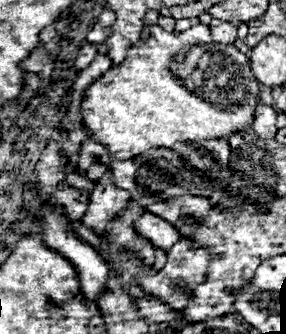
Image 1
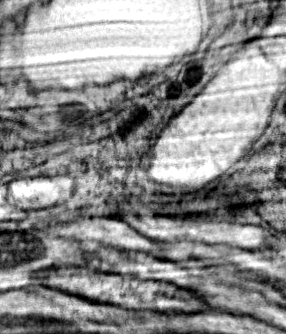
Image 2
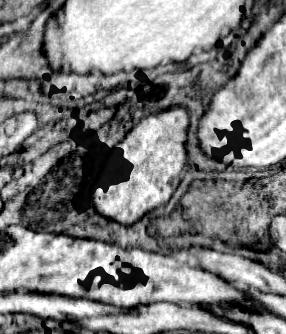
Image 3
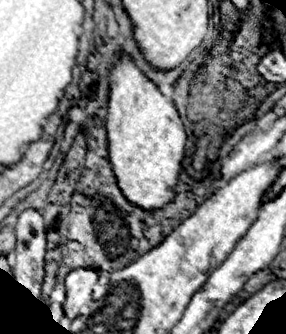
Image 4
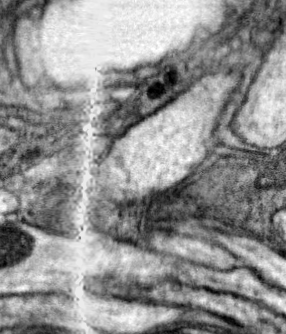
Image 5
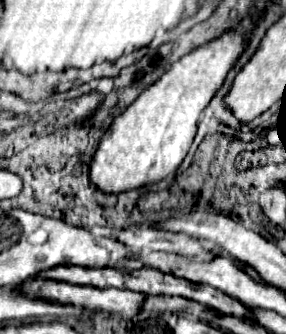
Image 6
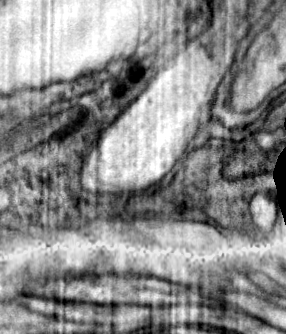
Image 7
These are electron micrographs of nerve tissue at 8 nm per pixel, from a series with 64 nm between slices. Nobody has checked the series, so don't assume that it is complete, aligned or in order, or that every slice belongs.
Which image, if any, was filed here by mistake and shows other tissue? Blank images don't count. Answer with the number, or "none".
1

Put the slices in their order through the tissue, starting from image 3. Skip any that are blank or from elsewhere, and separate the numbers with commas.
3, 4, 5, 6, 7, 2

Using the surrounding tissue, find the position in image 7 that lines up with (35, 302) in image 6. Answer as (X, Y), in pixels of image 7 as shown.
(41, 319)

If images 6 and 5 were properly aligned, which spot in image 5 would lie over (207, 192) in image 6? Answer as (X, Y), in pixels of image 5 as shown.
(219, 203)

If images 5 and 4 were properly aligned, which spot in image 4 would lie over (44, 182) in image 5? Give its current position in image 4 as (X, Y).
(91, 228)

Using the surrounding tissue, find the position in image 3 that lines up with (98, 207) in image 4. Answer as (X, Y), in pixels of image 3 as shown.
(71, 169)

